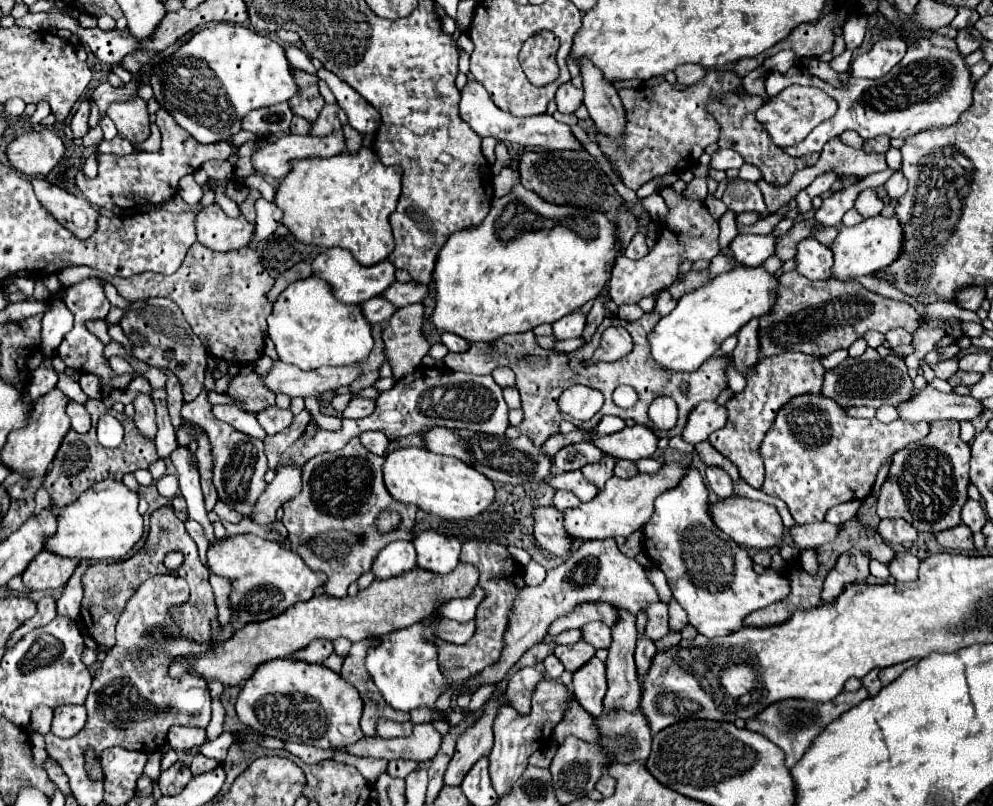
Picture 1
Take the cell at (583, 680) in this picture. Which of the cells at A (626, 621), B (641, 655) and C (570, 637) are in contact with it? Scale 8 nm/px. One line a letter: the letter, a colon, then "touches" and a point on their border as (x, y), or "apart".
A: touches (606, 689)
B: apart
C: apart

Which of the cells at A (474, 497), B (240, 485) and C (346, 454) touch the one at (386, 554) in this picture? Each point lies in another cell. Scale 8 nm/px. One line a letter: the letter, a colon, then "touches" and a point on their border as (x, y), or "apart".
A: apart
B: apart
C: touches (385, 546)

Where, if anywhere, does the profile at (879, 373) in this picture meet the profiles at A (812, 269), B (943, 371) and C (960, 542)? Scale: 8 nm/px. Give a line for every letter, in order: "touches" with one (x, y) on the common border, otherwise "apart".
A: apart
B: apart
C: apart

